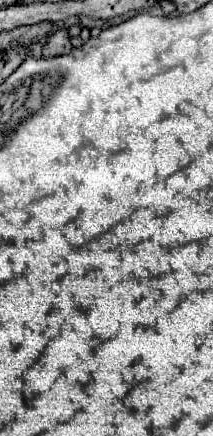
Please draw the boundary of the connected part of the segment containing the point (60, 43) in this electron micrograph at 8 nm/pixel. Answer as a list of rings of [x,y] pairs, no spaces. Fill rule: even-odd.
[[[57,30],[53,32],[45,46],[43,46],[43,56],[61,56],[61,54],[69,54],[71,52],[71,40],[69,40],[69,34],[67,30]]]

